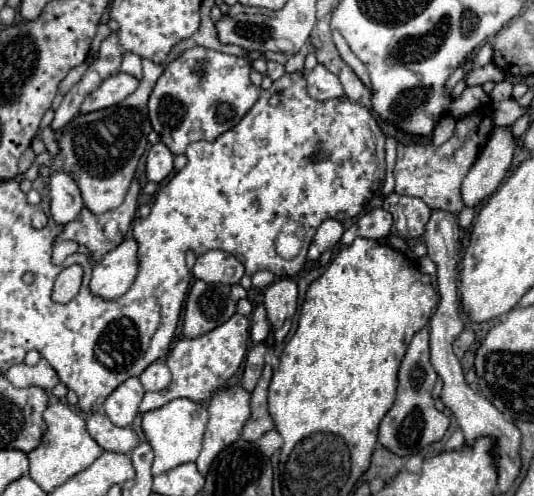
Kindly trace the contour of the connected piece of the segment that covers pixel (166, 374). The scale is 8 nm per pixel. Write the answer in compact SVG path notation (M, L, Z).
M158 360L140 374L140 382L146 390L164 390L170 384L170 370L162 360Z

